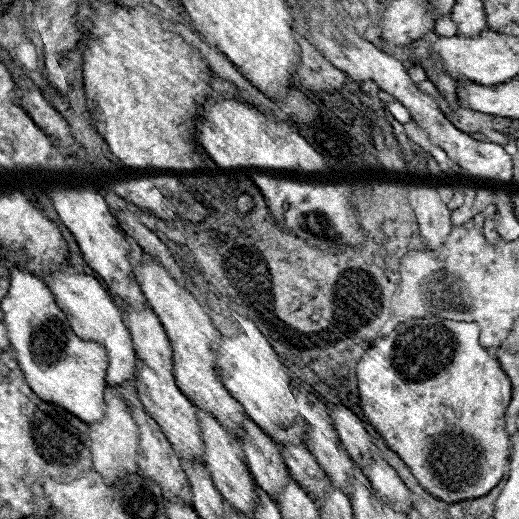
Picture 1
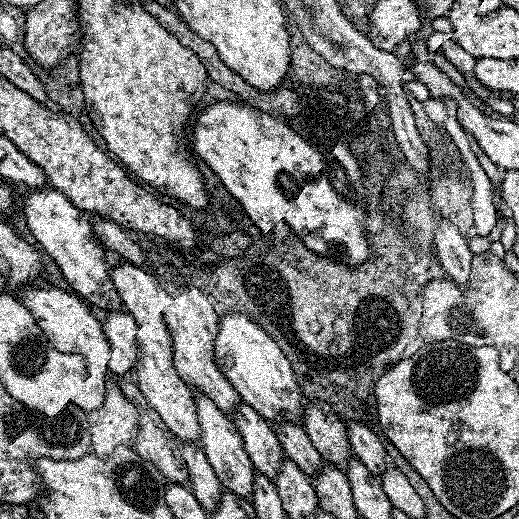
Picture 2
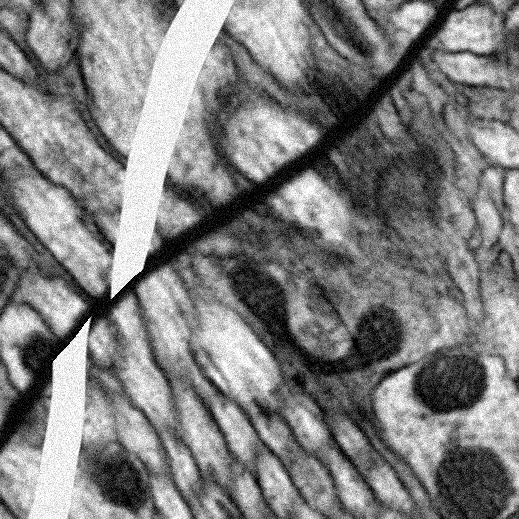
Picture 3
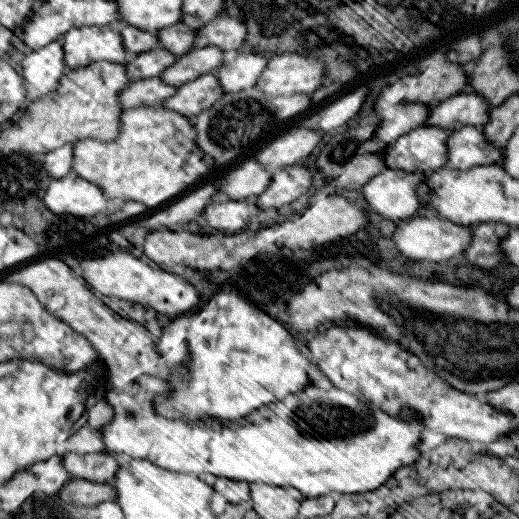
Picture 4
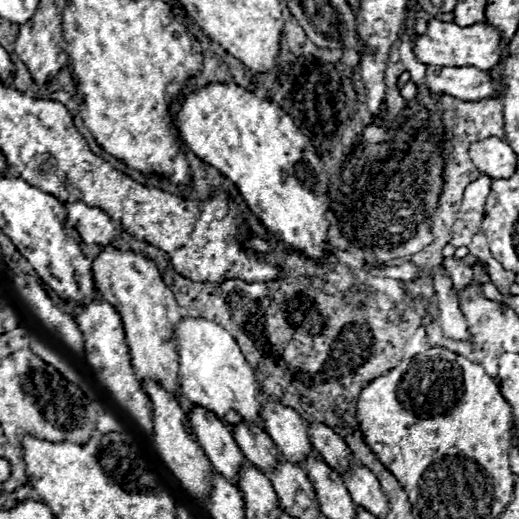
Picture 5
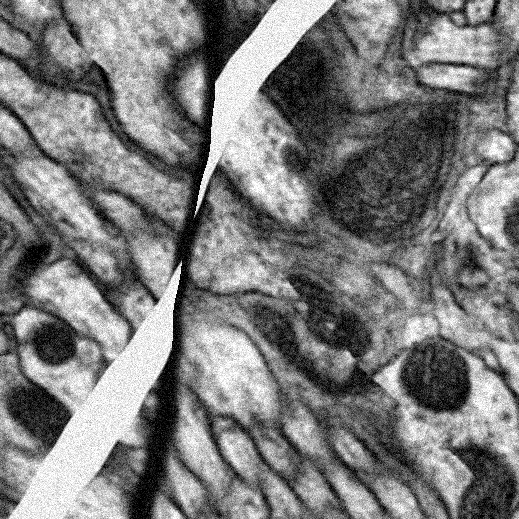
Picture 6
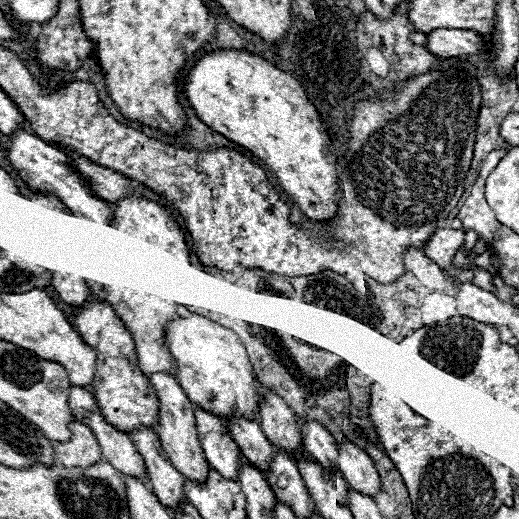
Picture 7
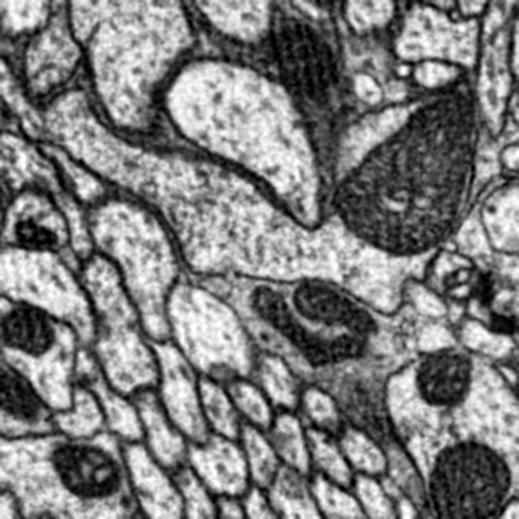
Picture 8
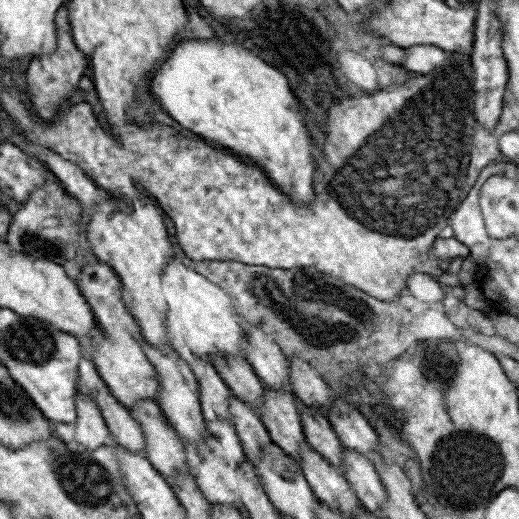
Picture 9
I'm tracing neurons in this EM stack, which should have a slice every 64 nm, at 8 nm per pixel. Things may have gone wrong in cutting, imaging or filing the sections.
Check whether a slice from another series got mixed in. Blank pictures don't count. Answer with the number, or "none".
4

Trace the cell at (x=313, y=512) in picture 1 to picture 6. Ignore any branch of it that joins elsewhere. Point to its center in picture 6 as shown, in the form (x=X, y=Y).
(x=285, y=509)

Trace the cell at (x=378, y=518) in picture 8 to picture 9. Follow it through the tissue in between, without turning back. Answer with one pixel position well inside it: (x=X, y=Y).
(x=361, y=473)

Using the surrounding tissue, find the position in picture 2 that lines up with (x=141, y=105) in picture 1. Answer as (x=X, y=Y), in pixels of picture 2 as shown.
(x=139, y=109)

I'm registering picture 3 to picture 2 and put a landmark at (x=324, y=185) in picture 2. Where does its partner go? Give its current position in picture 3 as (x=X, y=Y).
(x=315, y=182)

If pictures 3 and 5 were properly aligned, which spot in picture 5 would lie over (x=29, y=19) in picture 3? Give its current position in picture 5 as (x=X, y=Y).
(x=19, y=25)

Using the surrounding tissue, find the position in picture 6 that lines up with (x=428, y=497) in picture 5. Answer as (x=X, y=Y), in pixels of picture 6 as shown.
(x=471, y=518)

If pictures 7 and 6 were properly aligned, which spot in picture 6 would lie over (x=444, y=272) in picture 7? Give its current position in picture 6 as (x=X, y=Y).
(x=423, y=291)

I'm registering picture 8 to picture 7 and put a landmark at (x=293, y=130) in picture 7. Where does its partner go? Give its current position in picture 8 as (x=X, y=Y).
(x=280, y=141)

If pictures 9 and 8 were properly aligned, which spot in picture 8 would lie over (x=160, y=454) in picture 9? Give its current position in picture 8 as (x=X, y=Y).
(x=156, y=440)

